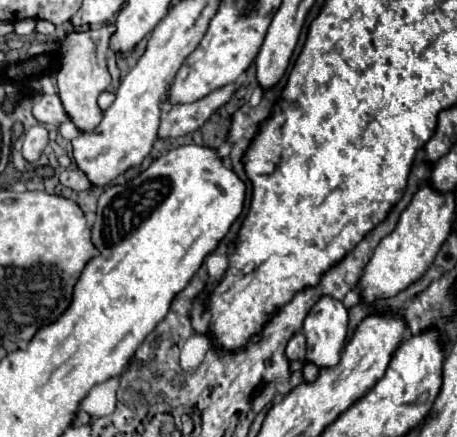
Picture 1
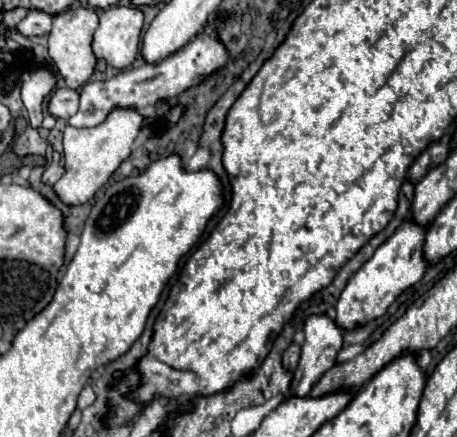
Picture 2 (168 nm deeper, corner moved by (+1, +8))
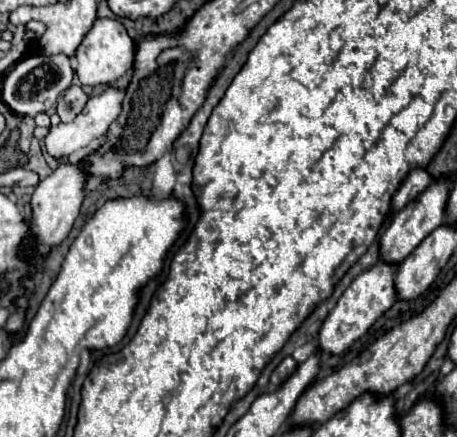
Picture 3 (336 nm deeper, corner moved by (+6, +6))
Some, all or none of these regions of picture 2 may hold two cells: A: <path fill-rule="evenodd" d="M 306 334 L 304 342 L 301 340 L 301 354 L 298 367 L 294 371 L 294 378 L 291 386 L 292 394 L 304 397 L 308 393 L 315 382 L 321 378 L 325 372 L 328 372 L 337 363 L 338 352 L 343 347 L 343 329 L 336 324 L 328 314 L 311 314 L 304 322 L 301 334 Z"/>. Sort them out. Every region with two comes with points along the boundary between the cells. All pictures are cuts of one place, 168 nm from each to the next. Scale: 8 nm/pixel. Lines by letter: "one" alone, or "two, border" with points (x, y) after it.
A: one

